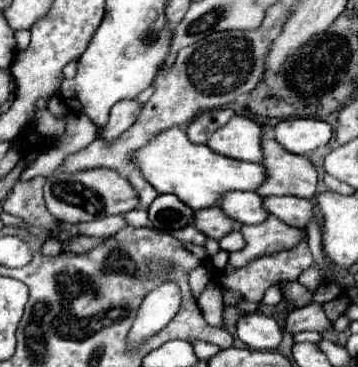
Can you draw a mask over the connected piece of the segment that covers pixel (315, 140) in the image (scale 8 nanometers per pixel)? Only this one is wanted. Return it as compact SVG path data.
M290 118L276 124L274 138L292 154L310 154L330 142L332 128L316 118Z

